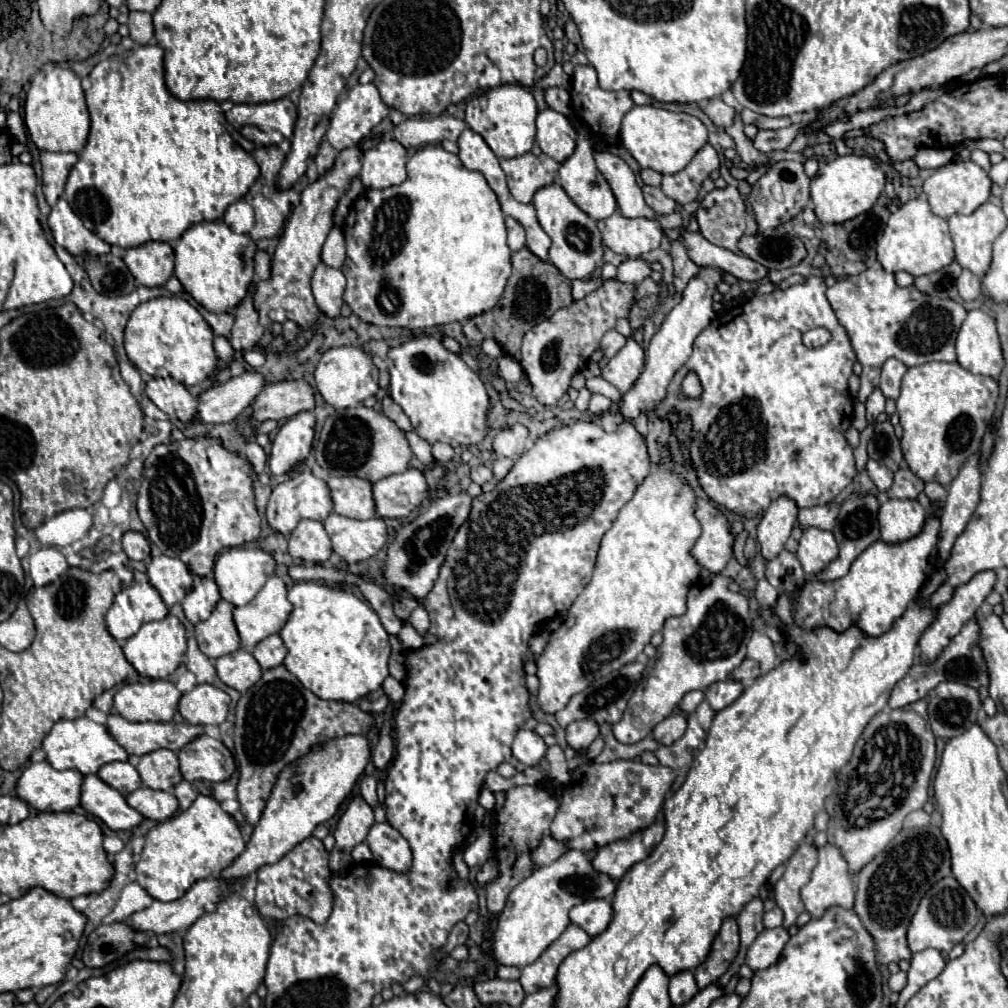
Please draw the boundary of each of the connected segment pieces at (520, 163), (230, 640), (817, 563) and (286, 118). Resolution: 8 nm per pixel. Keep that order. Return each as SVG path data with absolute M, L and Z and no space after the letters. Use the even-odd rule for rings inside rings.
M525 153L521 157L515 157L515 159L501 159L501 169L505 171L507 175L507 183L509 183L509 189L511 189L511 195L521 201L521 203L531 203L533 195L537 189L549 185L555 181L555 175L557 175L557 169L559 169L559 163L547 155L539 155L535 157L533 153Z
M221 599L207 621L195 625L199 649L211 657L223 657L239 649L239 633L233 623L233 605Z
M815 527L803 529L803 537L799 539L797 559L805 571L805 575L815 575L827 567L839 553L837 541L831 531L821 531Z
M279 99L259 105L233 105L227 121L241 131L241 135L259 145L271 145L271 133L279 131L285 139L293 135L297 107L291 99Z

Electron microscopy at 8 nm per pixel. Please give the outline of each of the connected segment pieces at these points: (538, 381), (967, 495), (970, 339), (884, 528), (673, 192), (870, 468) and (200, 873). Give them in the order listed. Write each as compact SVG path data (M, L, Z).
M615 279L603 281L603 285L589 293L581 301L573 301L569 307L555 311L549 319L535 325L523 337L521 369L527 373L533 397L541 405L555 405L567 391L571 377L587 365L589 355L599 349L605 331L615 327L615 321L629 317L631 303L635 301L635 287L619 283Z
M973 455L959 471L955 481L949 485L949 495L943 511L939 513L939 545L937 557L945 563L951 557L955 539L965 531L981 493L981 469L979 455Z
M979 309L967 313L957 335L957 361L975 375L999 377L1005 361L995 321L987 313Z
M883 499L879 509L881 541L903 543L923 531L927 513L917 501L909 499Z
M707 143L703 149L697 151L697 155L691 159L691 163L675 175L663 175L661 189L667 197L671 197L675 203L685 205L697 199L701 183L719 169L719 157L717 151Z
M867 461L867 473L869 473L871 481L877 485L879 493L887 493L891 489L891 483L893 483L893 471L891 469L883 467L877 461Z
M199 795L187 811L159 823L145 835L141 861L135 865L137 883L153 899L175 901L183 897L195 881L219 875L243 853L243 849L245 841L235 819L225 813L215 799Z

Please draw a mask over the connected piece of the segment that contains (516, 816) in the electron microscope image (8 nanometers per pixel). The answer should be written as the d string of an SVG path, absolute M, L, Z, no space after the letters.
M515 787L507 791L507 799L503 809L497 813L495 825L495 843L497 843L497 861L499 861L499 877L485 887L487 891L487 907L491 913L501 913L511 889L521 883L527 875L533 873L533 861L529 851L533 851L543 835L549 835L549 823L557 813L559 803L549 797L545 787Z

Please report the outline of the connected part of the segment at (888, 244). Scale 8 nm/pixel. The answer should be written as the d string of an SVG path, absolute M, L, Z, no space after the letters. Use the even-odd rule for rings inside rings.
M911 199L899 207L883 227L883 234L876 241L876 255L883 269L889 273L907 271L913 277L935 273L955 259L948 221L931 211L927 199Z

